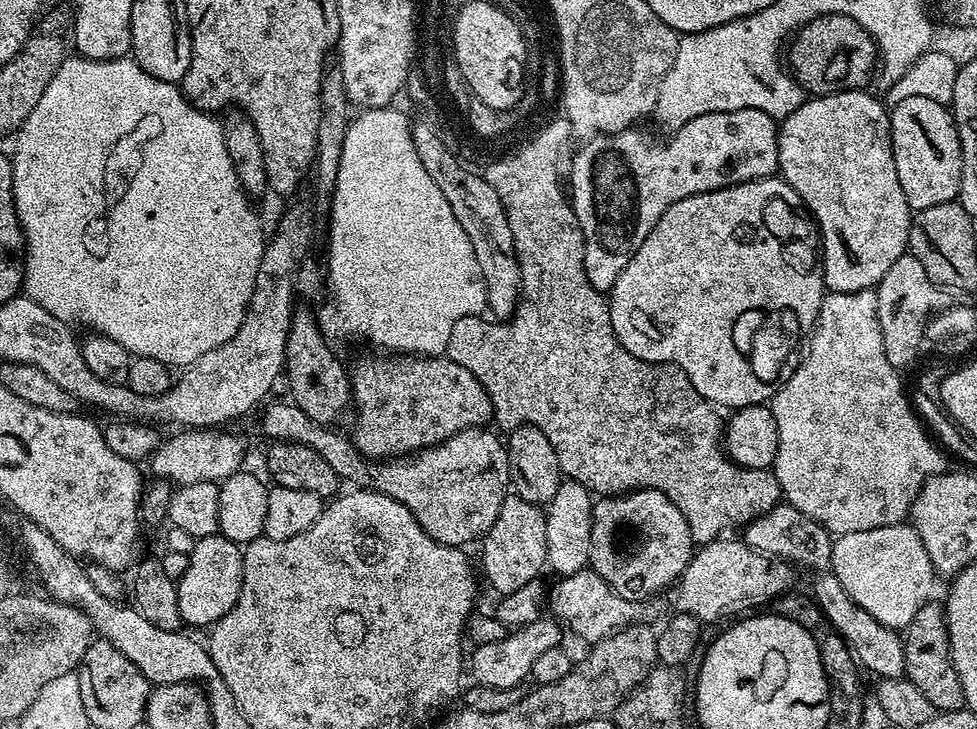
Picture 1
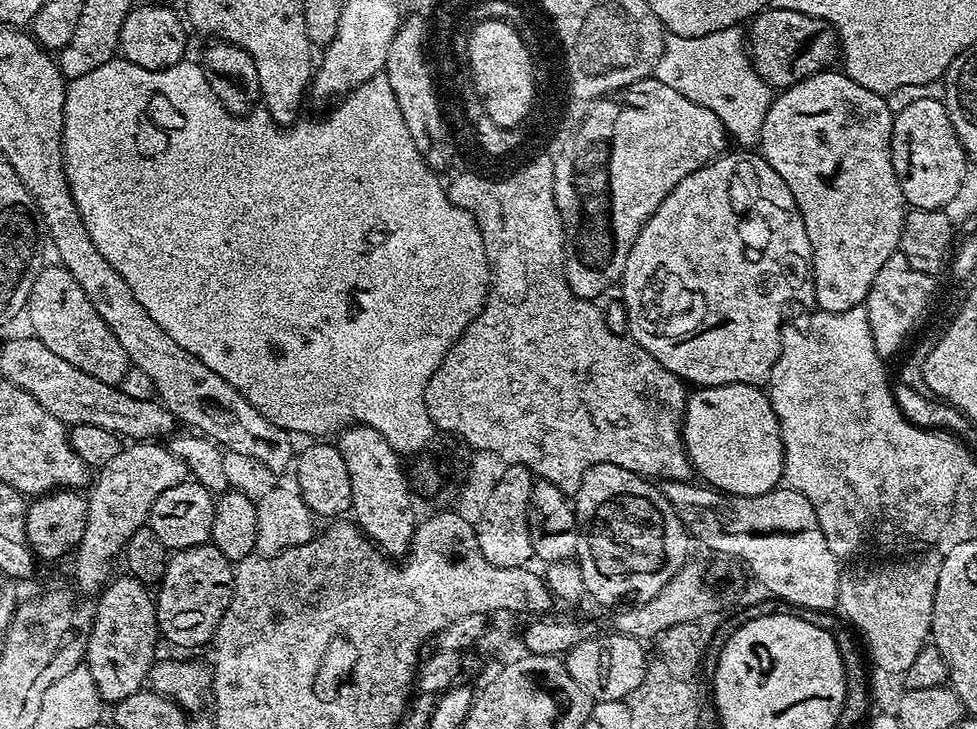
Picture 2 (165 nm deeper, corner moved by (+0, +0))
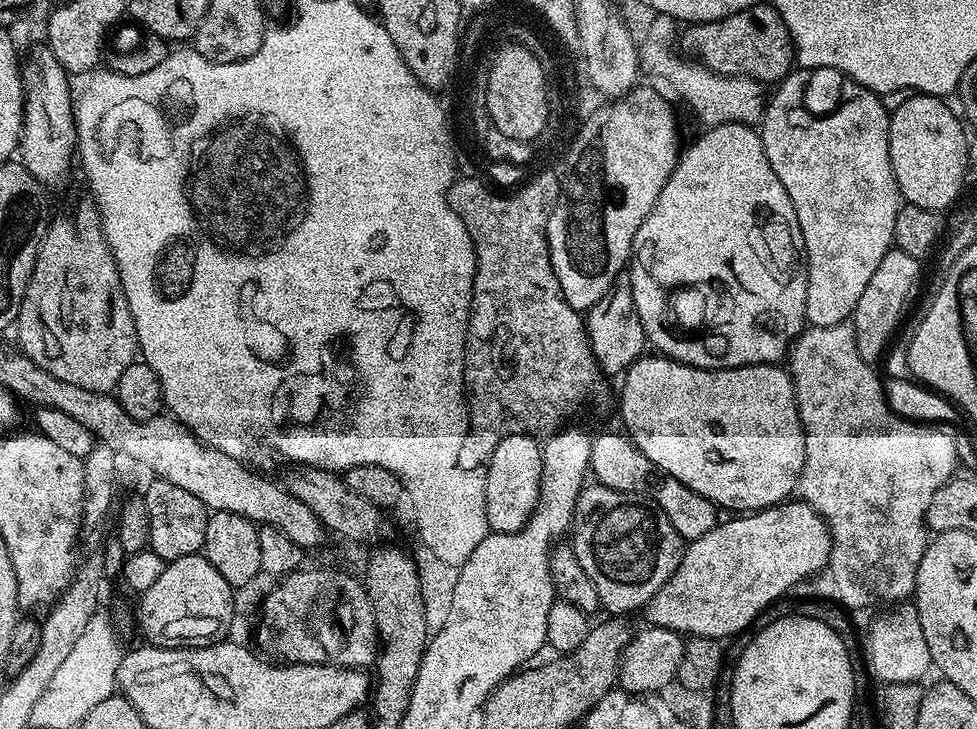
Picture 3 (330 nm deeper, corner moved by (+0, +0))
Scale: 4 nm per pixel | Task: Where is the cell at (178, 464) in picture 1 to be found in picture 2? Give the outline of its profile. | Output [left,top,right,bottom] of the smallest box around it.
[74,442,189,593]

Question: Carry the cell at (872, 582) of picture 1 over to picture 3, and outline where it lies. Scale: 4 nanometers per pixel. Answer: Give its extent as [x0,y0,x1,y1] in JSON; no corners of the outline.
[866,602,933,682]

